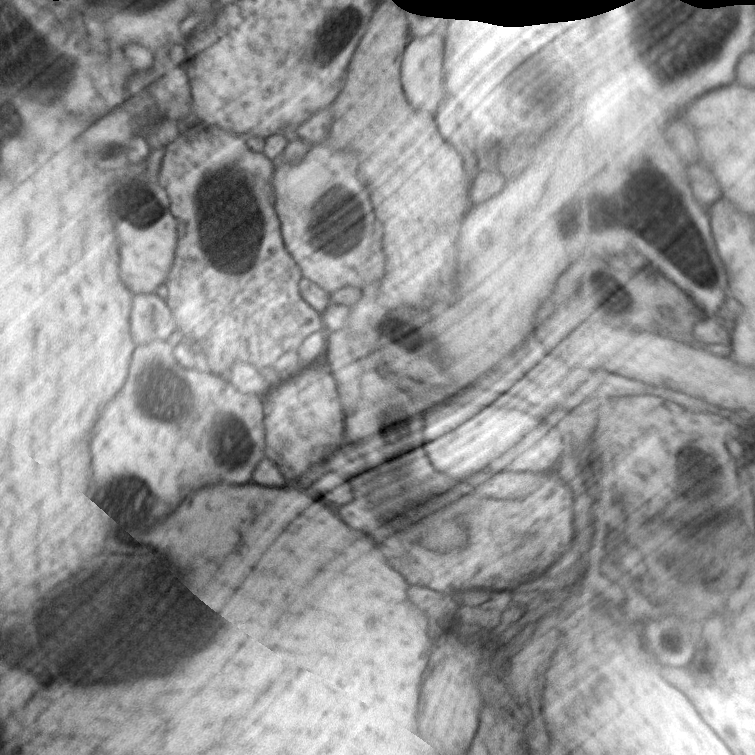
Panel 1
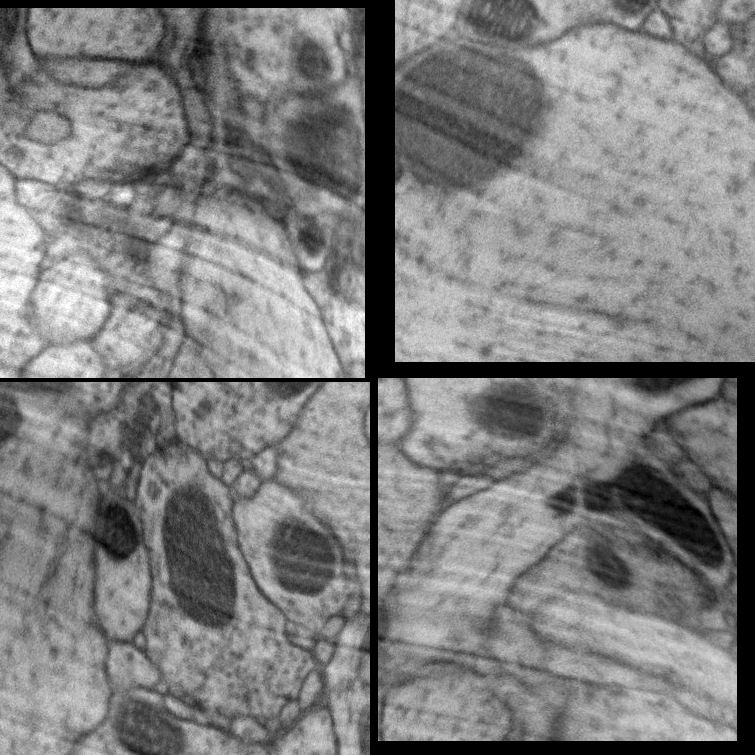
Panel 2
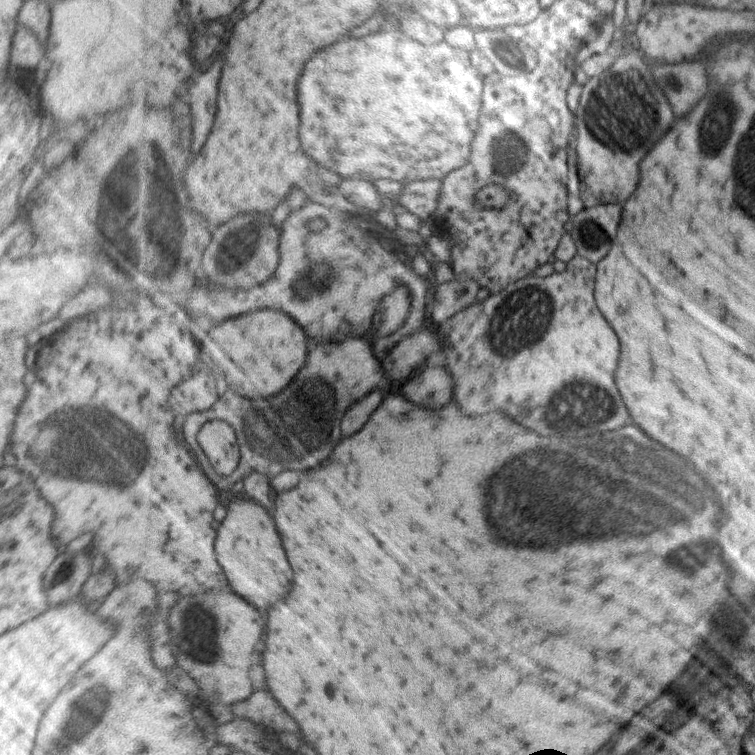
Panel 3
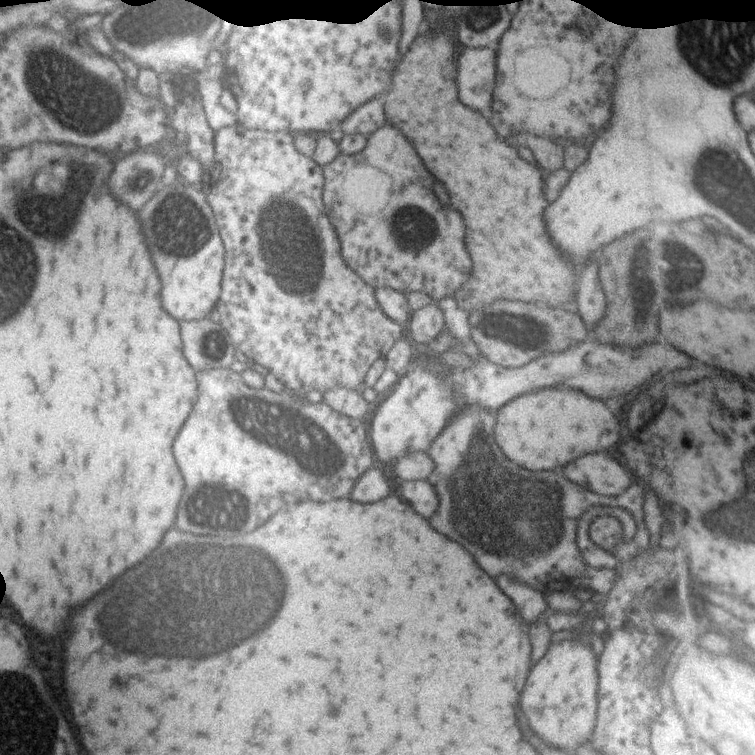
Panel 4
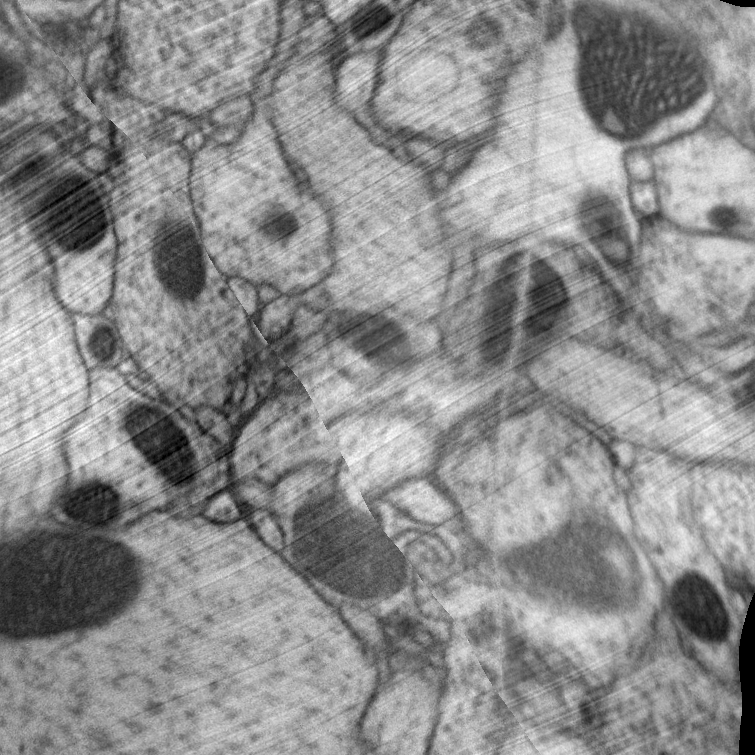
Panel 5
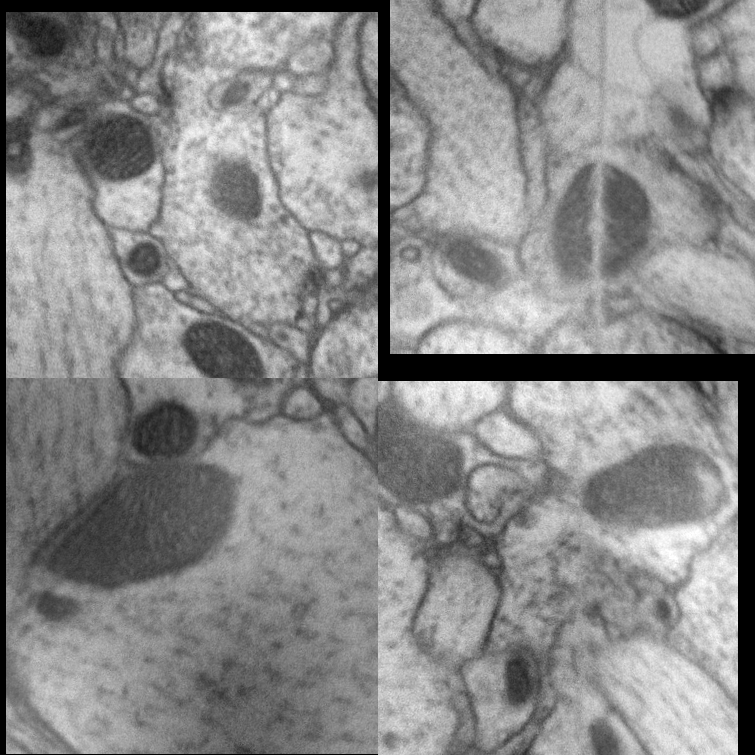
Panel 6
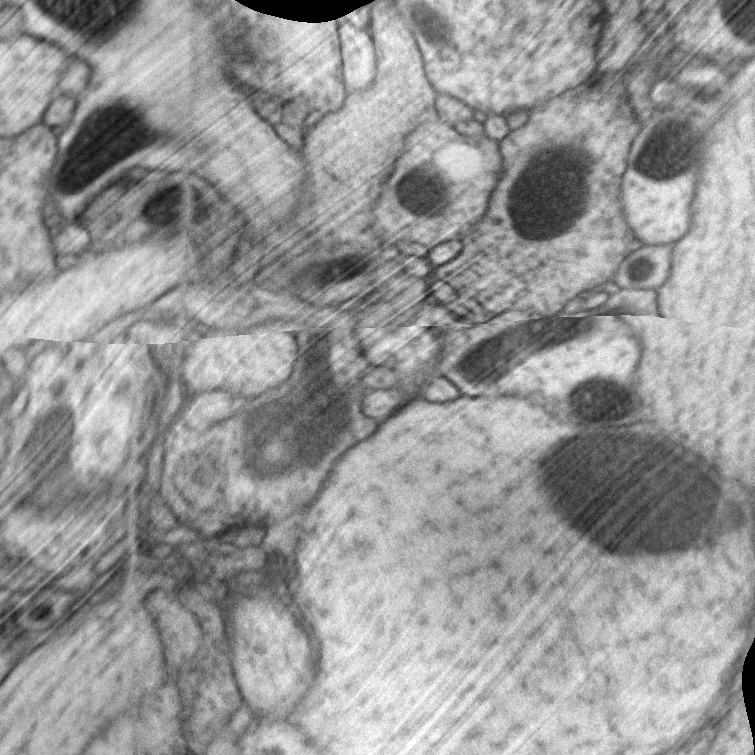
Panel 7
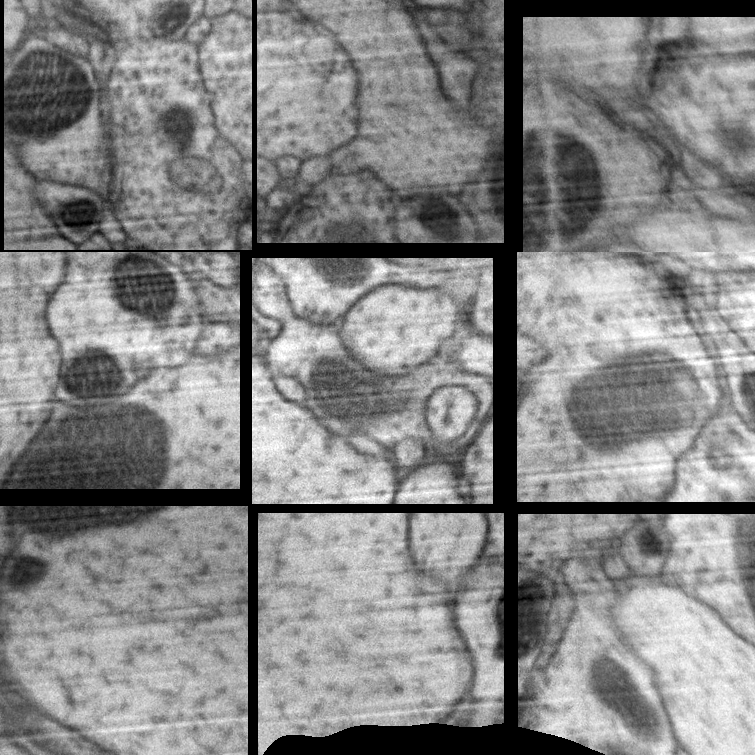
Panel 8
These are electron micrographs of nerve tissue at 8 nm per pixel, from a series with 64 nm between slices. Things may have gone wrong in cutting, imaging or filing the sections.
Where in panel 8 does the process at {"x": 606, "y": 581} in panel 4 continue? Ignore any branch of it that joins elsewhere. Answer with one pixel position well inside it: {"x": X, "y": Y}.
{"x": 348, "y": 398}

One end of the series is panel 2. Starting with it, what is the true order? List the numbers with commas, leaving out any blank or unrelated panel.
2, 1, 7, 4, 5, 6, 3, 8

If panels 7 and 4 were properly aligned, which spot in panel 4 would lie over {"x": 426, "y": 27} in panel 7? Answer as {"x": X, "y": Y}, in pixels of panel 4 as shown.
{"x": 386, "y": 35}

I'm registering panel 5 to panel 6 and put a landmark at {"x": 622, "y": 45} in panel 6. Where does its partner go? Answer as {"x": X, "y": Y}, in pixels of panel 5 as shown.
{"x": 556, "y": 147}

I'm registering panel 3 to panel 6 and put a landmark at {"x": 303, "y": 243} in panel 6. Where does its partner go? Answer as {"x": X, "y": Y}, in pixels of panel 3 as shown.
{"x": 446, "y": 191}

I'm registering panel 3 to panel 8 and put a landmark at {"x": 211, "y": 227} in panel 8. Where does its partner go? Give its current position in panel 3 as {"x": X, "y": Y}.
{"x": 478, "y": 245}

